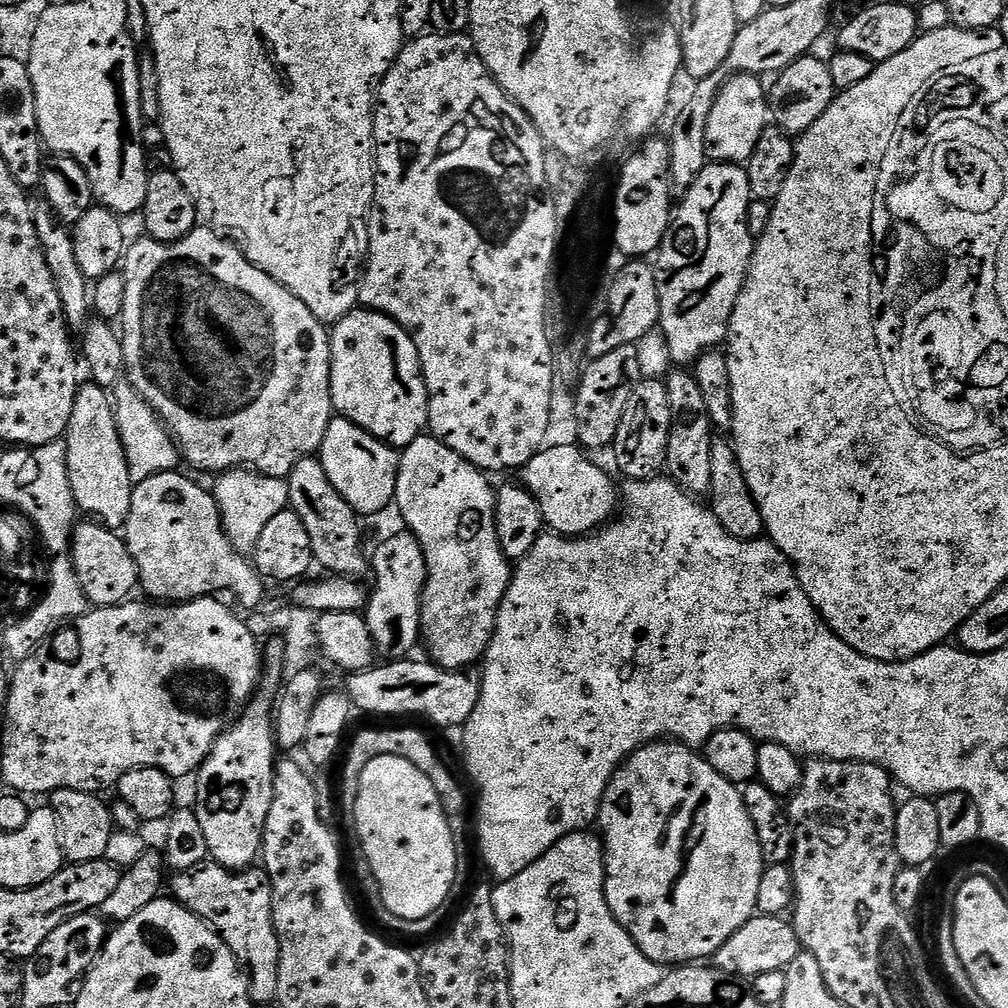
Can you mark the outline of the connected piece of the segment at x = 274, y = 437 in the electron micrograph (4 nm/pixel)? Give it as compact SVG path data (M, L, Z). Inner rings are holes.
M197 226L192 229L190 234L186 234L180 240L175 240L169 244L163 244L151 238L143 238L137 244L129 243L124 253L122 261L122 271L124 273L124 281L126 282L126 302L124 309L119 316L119 323L124 323L122 327L122 339L124 342L124 371L126 373L127 383L131 384L135 392L140 395L150 407L154 409L157 416L164 421L165 428L172 433L185 461L189 460L196 468L201 468L204 472L216 472L215 474L223 474L233 470L251 470L260 472L264 476L273 476L279 480L285 479L290 470L294 470L294 466L298 466L300 460L319 453L322 446L322 438L326 438L326 430L330 426L334 409L332 407L332 395L330 394L330 362L332 361L332 341L330 332L325 325L321 324L318 318L314 318L314 314L310 314L310 310L306 310L306 306L302 302L298 302L298 298L294 298L294 294L290 294L290 290L286 290L286 286L282 286L278 282L274 282L274 278L270 278L270 274L266 274L262 270L258 270L258 266L254 266L243 254L243 251L231 239L225 238L217 229L211 226Z

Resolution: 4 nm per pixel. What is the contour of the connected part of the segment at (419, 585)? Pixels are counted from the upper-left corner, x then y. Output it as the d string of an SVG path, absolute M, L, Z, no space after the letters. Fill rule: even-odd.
M407 530L388 536L370 552L370 572L376 575L376 589L371 589L362 615L370 626L377 657L385 661L405 659L421 643L420 604L424 600L424 587L428 581L426 558L418 538Z

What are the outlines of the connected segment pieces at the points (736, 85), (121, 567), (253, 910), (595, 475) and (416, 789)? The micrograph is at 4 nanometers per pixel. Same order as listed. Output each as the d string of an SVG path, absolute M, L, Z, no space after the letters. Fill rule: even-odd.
M739 75L724 81L724 87L716 96L714 106L710 110L710 122L706 122L706 154L709 161L718 164L747 165L748 159L754 154L754 146L758 146L758 138L770 126L770 96L763 88L761 77Z
M99 522L77 523L72 530L70 555L78 574L78 582L92 608L113 608L125 603L132 591L137 591L136 563L124 544L123 535L109 530Z
M205 862L194 869L175 873L170 880L170 896L171 899L177 900L182 907L189 908L195 916L205 920L223 938L226 946L230 946L230 950L236 956L236 961L240 963L241 969L246 973L248 996L252 999L253 1005L273 1003L278 994L280 947L272 917L272 883L263 867L253 866L243 870L233 870L223 868L221 864L215 862Z
M576 444L540 449L522 469L522 483L534 494L545 525L553 533L569 538L586 536L603 528L618 508L618 484L616 488L615 482L584 455L585 449Z
M397 756L374 758L374 762L367 764L366 770L362 770L360 775L358 790L356 791L354 815L356 815L356 832L360 835L360 844L364 847L365 858L368 859L365 860L367 867L372 869L374 878L378 878L378 886L382 890L382 902L386 906L386 910L390 910L390 914L394 914L403 920L421 920L427 916L435 917L437 915L436 911L447 902L448 895L451 894L452 887L456 884L458 857L456 855L456 843L448 825L448 815L444 813L440 795L438 790L434 790L430 778L426 778L426 774L422 774L422 770L418 770L418 766L414 762L406 762L406 758L398 758Z

